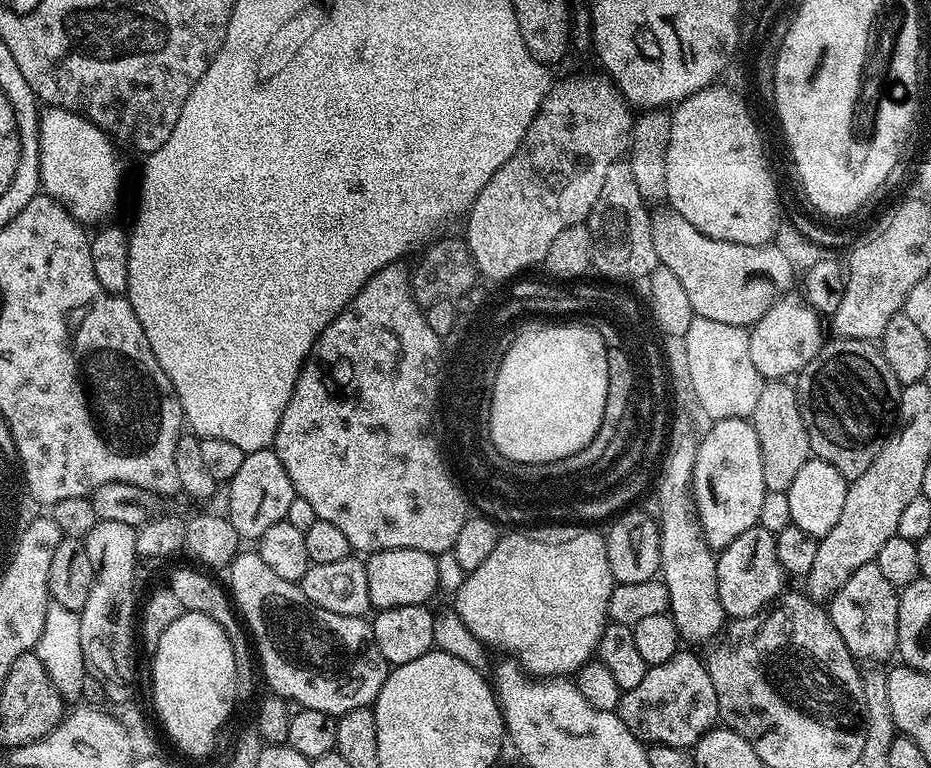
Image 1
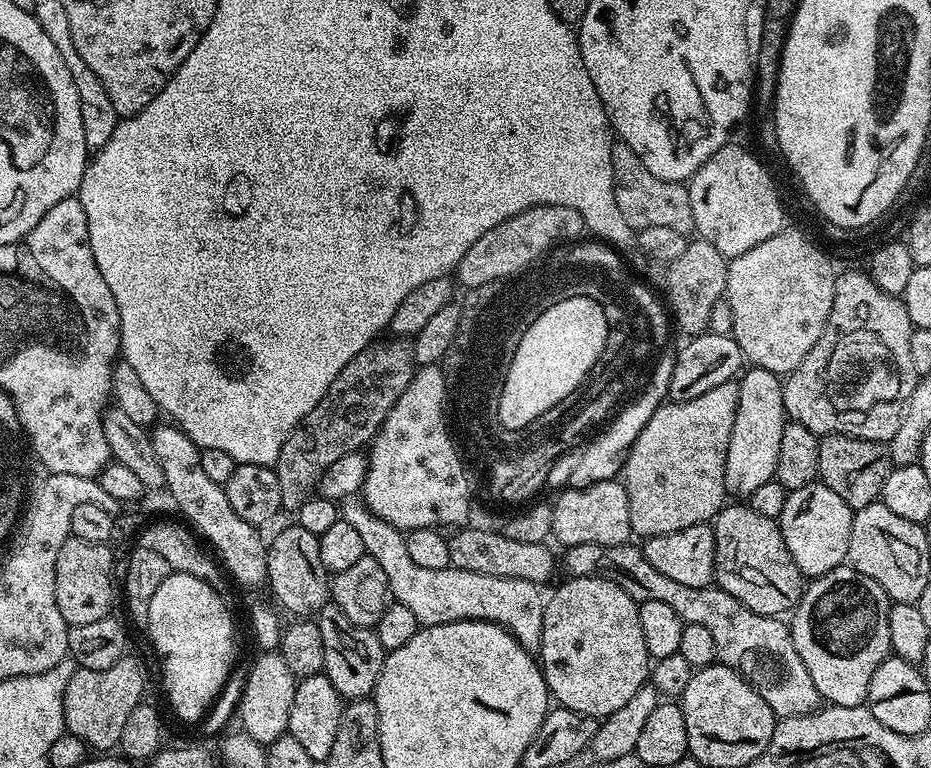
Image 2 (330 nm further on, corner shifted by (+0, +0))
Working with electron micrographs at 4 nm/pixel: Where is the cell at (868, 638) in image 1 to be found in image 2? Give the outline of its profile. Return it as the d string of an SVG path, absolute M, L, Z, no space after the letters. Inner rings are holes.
M841 566L826 574L815 577L805 587L804 594L796 603L790 616L790 631L794 650L798 658L802 658L802 666L814 678L814 686L818 690L821 701L837 708L859 708L867 701L870 678L874 678L874 670L892 652L890 642L890 626L888 625L888 595L866 574L858 574L850 566Z

